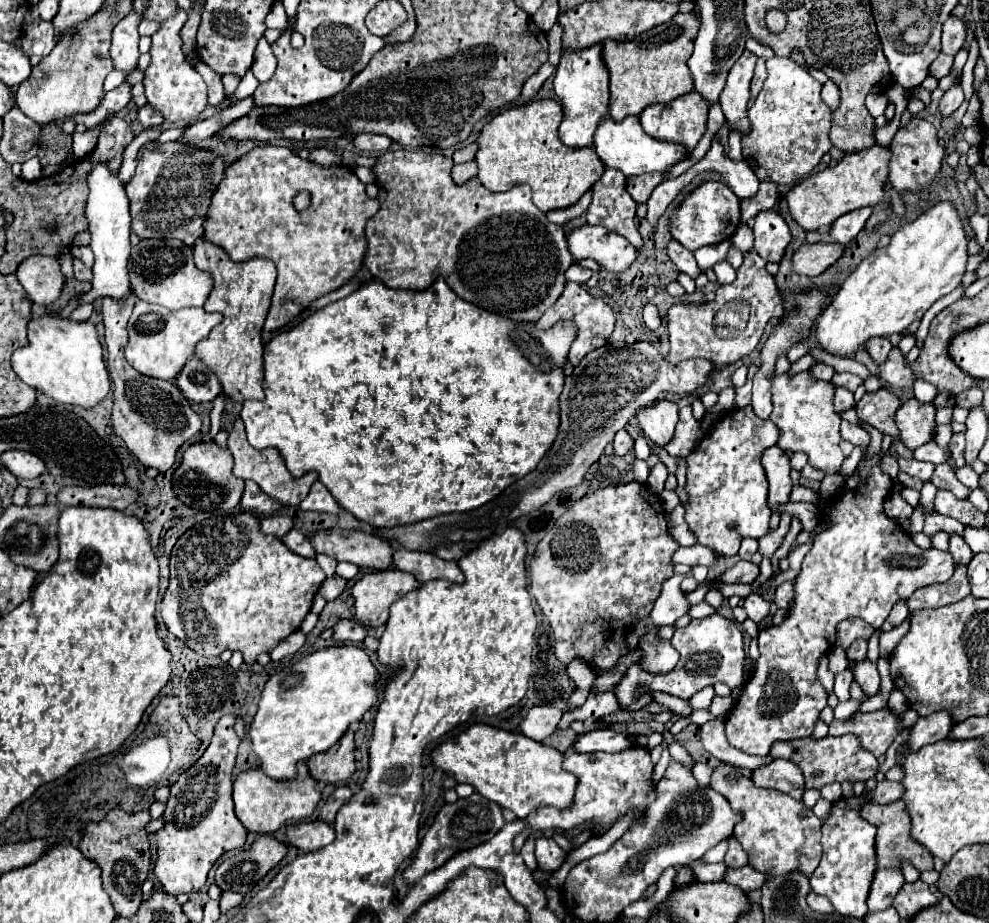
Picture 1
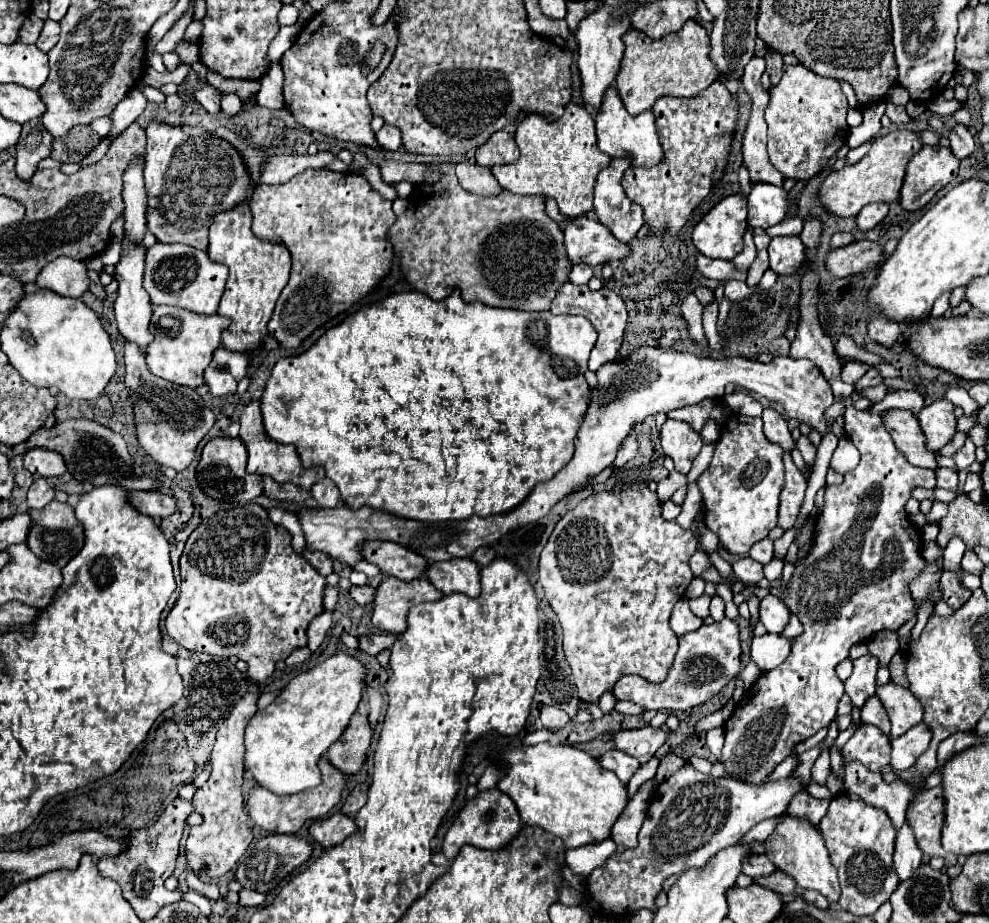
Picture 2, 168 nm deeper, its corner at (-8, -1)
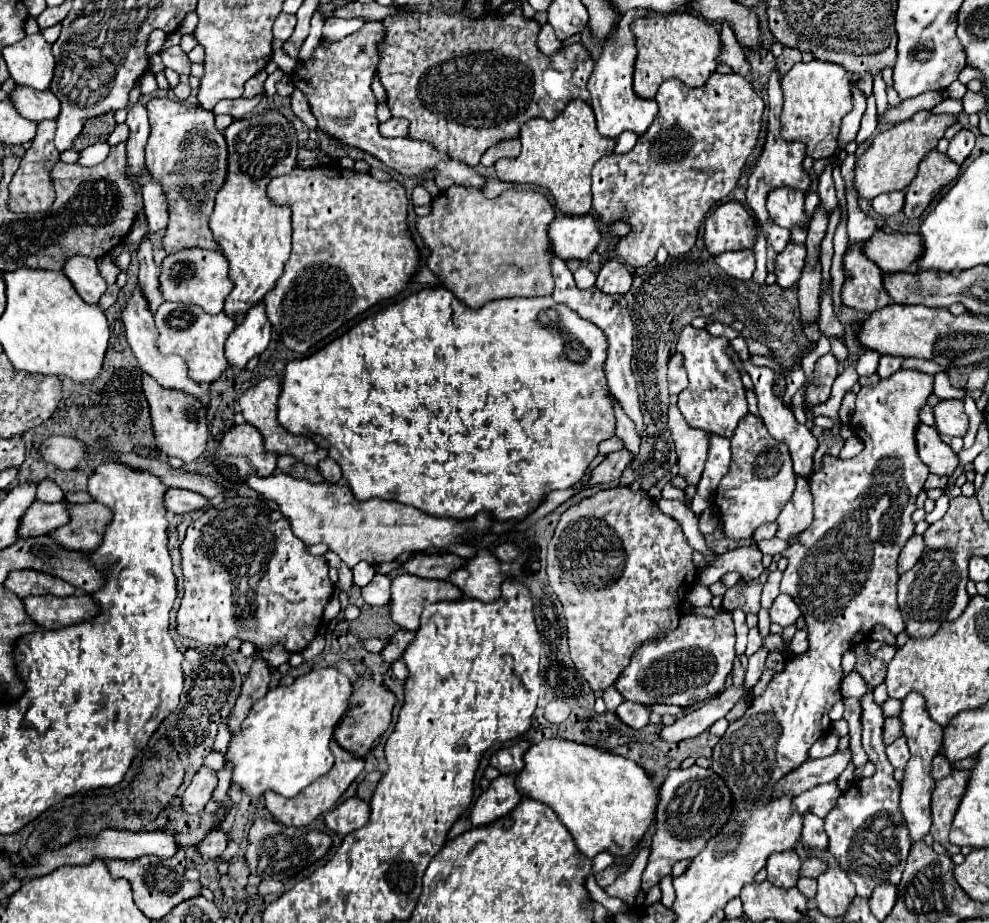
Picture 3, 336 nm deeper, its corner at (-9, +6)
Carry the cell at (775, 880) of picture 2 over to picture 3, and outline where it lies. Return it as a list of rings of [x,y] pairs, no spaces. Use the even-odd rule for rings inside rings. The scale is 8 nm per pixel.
[[[806,858],[802,862],[802,870],[800,876],[810,876],[810,878],[818,878],[822,872],[826,870],[826,862],[818,860],[818,858]]]

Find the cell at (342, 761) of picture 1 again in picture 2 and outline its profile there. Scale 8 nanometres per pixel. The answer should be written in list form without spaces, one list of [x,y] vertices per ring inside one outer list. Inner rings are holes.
[[[355,713],[341,739],[333,743],[333,747],[329,747],[327,759],[343,775],[355,775],[363,765],[369,745],[371,745],[369,721],[365,715]]]

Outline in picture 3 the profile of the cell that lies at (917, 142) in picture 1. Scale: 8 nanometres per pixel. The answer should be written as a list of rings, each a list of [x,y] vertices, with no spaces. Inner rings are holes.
[[[932,150],[920,164],[916,178],[906,188],[904,214],[908,218],[920,218],[930,202],[948,186],[960,172],[960,166],[954,164],[946,154]]]

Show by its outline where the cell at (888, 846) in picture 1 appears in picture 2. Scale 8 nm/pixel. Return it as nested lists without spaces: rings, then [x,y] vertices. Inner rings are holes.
[[[943,789],[921,791],[907,809],[907,825],[915,831],[917,845],[929,857],[943,857],[945,867],[957,863],[953,853],[945,853],[941,847],[941,827],[943,827]]]

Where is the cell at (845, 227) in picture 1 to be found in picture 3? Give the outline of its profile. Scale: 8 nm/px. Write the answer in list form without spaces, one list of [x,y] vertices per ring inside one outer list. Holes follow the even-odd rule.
[[[888,192],[888,194],[876,196],[872,200],[872,208],[876,214],[882,214],[882,216],[896,214],[904,208],[904,192]]]

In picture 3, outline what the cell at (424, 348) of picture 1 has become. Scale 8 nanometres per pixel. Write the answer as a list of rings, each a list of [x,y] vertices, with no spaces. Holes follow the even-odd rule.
[[[438,286],[438,288],[426,288],[426,290],[420,290],[416,294],[410,294],[408,298],[404,298],[402,302],[396,302],[396,304],[390,304],[388,308],[382,308],[380,312],[376,312],[374,316],[366,318],[364,322],[356,324],[348,334],[344,334],[342,338],[334,340],[332,344],[328,344],[326,348],[322,348],[320,352],[304,358],[304,360],[294,360],[286,366],[284,370],[284,380],[282,380],[282,394],[280,394],[280,400],[278,400],[278,422],[292,434],[302,434],[302,436],[308,436],[312,438],[318,446],[324,446],[328,448],[328,456],[334,458],[340,466],[342,466],[342,476],[344,480],[348,482],[348,486],[352,488],[354,496],[358,500],[368,500],[368,498],[382,498],[382,500],[396,500],[396,502],[402,502],[402,504],[410,504],[430,516],[436,516],[436,518],[452,518],[452,520],[458,520],[458,522],[464,522],[468,518],[474,518],[478,512],[486,512],[490,514],[494,520],[498,522],[506,522],[506,520],[522,520],[526,518],[528,514],[532,514],[542,498],[552,492],[552,490],[564,490],[564,488],[570,488],[574,486],[578,480],[582,480],[586,468],[590,466],[590,462],[594,460],[594,456],[598,454],[598,444],[606,438],[612,438],[614,436],[614,428],[616,428],[616,416],[614,416],[614,398],[610,394],[610,388],[606,384],[606,376],[604,376],[604,362],[606,362],[606,334],[596,326],[596,324],[590,324],[588,320],[580,318],[576,312],[572,312],[570,308],[562,306],[562,304],[556,304],[550,296],[548,298],[508,298],[508,300],[494,300],[494,302],[488,302],[484,304],[482,308],[478,310],[470,310],[466,304],[462,304],[454,294],[450,294],[446,288]]]

